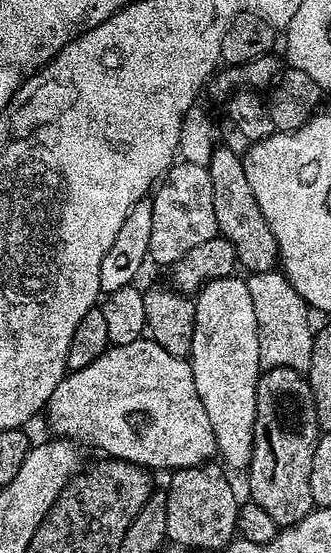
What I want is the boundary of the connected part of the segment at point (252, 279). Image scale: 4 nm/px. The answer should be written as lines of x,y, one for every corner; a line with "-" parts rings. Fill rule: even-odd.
282,271
252,272
246,277
249,298
253,298
253,310
257,314
259,335
259,362
264,369
292,368
306,373
313,358
315,332
307,317
309,305
293,290

